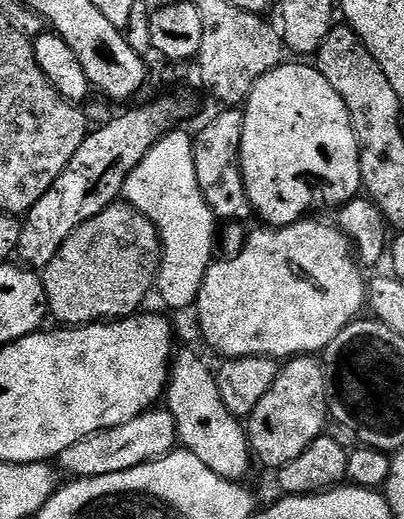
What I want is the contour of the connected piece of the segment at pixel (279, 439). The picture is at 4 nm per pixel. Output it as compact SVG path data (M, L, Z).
M301 355L285 360L279 366L276 382L262 399L258 407L246 418L248 447L257 462L279 471L286 463L298 459L314 439L325 432L329 424L328 392L324 378L324 366L315 356Z

